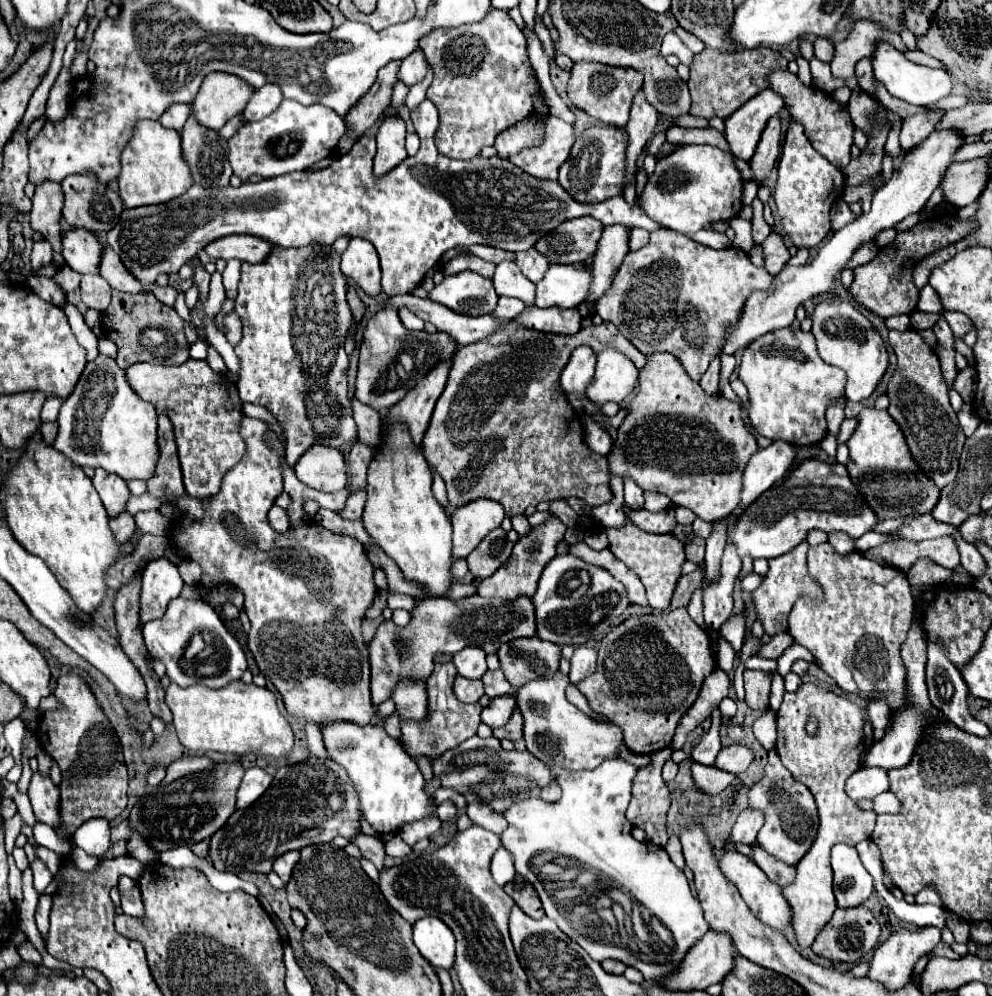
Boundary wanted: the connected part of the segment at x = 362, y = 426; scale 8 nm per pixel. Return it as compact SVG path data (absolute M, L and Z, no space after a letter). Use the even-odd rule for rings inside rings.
M352 399L352 415L358 427L358 441L366 443L368 447L378 443L380 437L380 413L372 411L368 405L360 403L358 399Z

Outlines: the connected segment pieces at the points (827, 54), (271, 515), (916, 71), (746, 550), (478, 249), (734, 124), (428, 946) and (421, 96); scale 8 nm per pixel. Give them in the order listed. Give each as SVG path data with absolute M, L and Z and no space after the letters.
M818 37L813 43L814 56L819 60L830 63L834 57L834 46L825 38Z
M272 505L272 509L268 511L268 523L270 523L270 527L272 527L276 533L286 533L286 531L290 529L288 517L286 517L284 509L278 507L278 505Z
M878 41L874 45L872 71L874 71L874 77L886 87L886 91L892 97L902 99L912 105L920 105L920 107L934 107L942 97L948 97L950 89L952 89L952 83L950 83L950 77L946 71L912 63L904 57L904 53L900 53L894 45L890 45L886 41Z
M804 459L782 481L768 489L764 495L760 495L736 521L730 519L726 521L728 539L734 541L740 557L744 555L750 555L754 559L780 557L794 549L796 545L800 545L812 529L820 529L826 533L844 531L852 539L858 539L878 523L878 517L872 515L866 501L860 497L860 493L856 493L856 487L848 477L846 467L840 463Z
M472 245L472 247L460 247L460 249L468 249L480 259L508 259L508 261L514 259L514 253L500 251L500 249L494 249L494 247L488 247L488 245Z
M764 89L752 101L744 103L736 113L724 119L724 139L730 145L734 157L742 161L750 161L760 135L772 115L776 115L784 107L784 97L776 91Z
M424 917L414 923L414 943L422 957L442 969L450 969L454 963L454 933L438 917Z
M428 65L428 73L426 73L426 77L424 77L418 85L414 85L414 87L408 91L408 95L406 95L406 107L408 107L410 111L416 109L416 105L420 105L420 101L426 99L426 89L430 87L432 77L434 77L434 71L432 71L432 67Z

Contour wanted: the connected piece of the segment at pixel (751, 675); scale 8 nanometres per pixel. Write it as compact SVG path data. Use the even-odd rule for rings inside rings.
M745 669L743 678L744 689L746 689L746 705L756 711L766 711L772 685L771 673Z

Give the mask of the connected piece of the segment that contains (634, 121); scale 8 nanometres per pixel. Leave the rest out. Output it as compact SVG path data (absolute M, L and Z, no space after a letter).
M638 89L634 101L632 101L632 111L630 111L630 121L626 125L626 133L630 137L628 143L628 151L626 151L626 161L628 161L628 175L626 179L630 179L634 175L636 169L636 159L642 153L644 145L650 141L650 137L654 135L654 127L658 123L658 111L646 101L644 91Z

